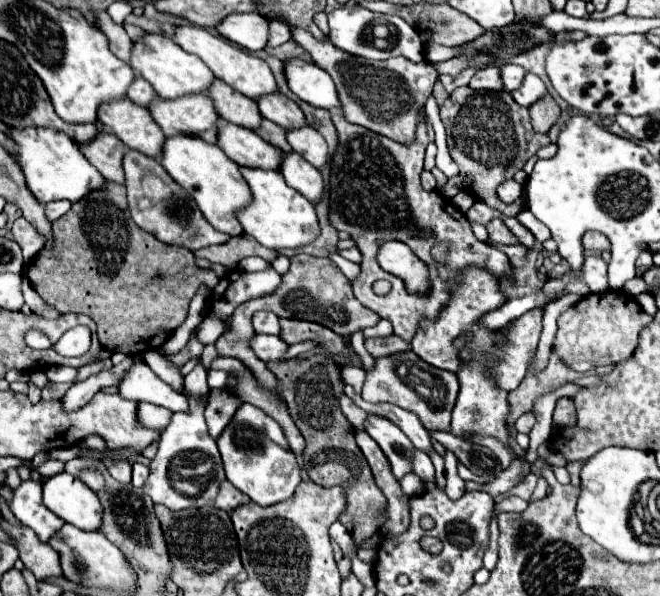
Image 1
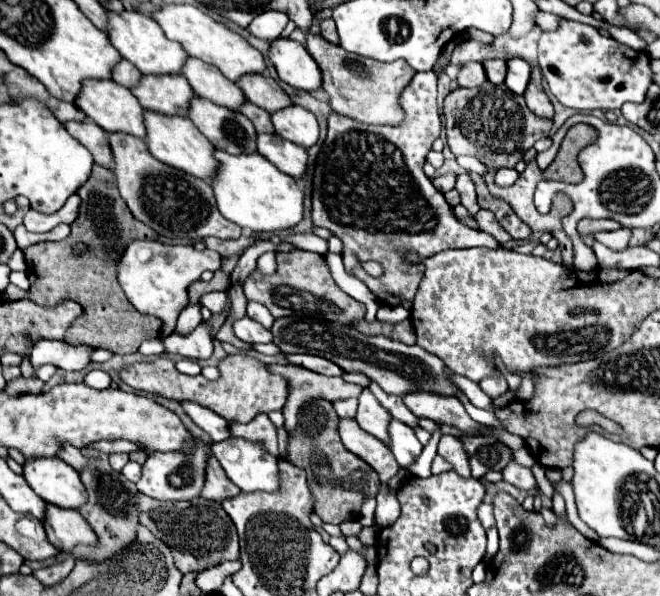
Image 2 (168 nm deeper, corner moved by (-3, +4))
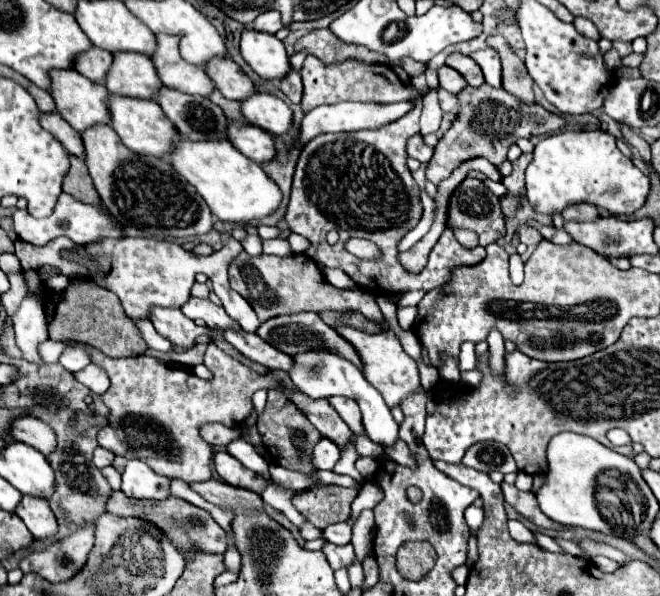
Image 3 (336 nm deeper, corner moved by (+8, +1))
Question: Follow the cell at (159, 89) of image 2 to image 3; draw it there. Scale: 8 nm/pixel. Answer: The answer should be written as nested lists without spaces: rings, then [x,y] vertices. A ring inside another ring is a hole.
[[[136,52],[114,56],[112,68],[106,76],[106,88],[112,94],[152,100],[160,86],[162,80],[148,56],[136,56]]]

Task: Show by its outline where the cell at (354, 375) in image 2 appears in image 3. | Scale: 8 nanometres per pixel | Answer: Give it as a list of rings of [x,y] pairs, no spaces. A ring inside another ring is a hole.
[[[304,352],[302,356],[294,356],[296,358],[296,366],[288,372],[292,382],[310,398],[330,398],[330,396],[346,396],[358,402],[360,410],[362,410],[362,420],[364,420],[364,428],[366,428],[366,436],[380,444],[382,448],[392,448],[398,442],[398,432],[400,426],[396,424],[396,420],[390,414],[390,408],[384,404],[380,392],[368,384],[368,380],[364,378],[364,374],[352,366],[348,360],[344,360],[342,356],[336,356],[334,352]]]

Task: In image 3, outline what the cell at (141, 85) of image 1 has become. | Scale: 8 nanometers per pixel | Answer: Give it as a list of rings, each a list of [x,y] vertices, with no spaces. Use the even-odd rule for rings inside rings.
[[[96,46],[92,48],[92,52],[86,52],[84,56],[80,56],[80,60],[76,60],[76,70],[94,82],[106,78],[110,66],[112,66],[112,54]]]

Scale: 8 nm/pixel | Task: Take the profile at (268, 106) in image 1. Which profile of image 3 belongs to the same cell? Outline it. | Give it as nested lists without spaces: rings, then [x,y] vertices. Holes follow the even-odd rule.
[[[230,58],[224,60],[212,60],[212,64],[208,64],[206,68],[208,76],[212,78],[212,82],[216,84],[216,88],[230,100],[236,102],[244,102],[248,100],[252,94],[256,94],[256,86],[254,82],[244,74],[244,70],[232,62]]]

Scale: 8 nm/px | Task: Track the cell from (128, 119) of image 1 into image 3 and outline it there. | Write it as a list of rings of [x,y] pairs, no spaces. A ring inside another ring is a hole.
[[[56,70],[52,72],[52,88],[50,94],[56,102],[58,114],[78,132],[84,132],[86,128],[92,128],[94,124],[110,124],[110,108],[108,108],[108,88],[102,84],[96,84],[82,76],[76,70]]]

